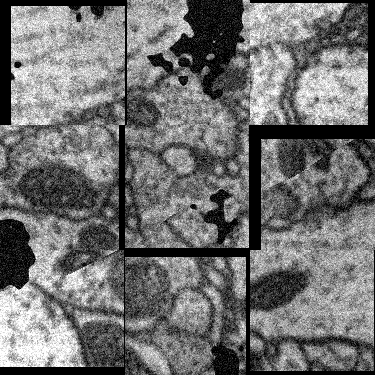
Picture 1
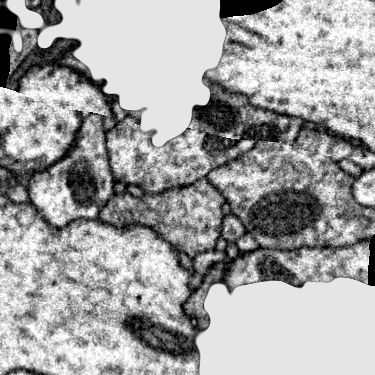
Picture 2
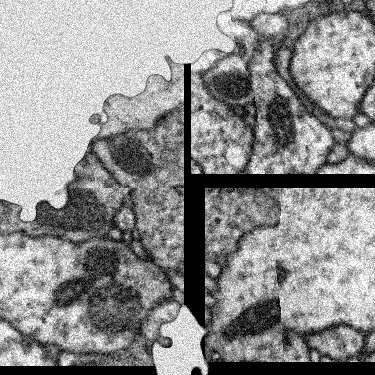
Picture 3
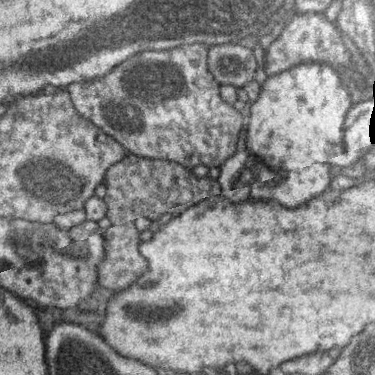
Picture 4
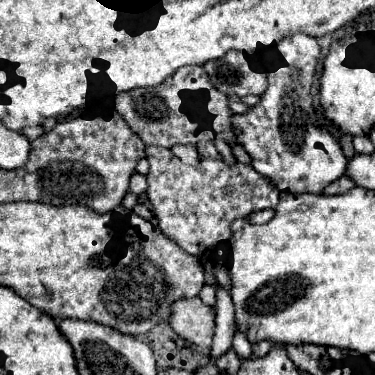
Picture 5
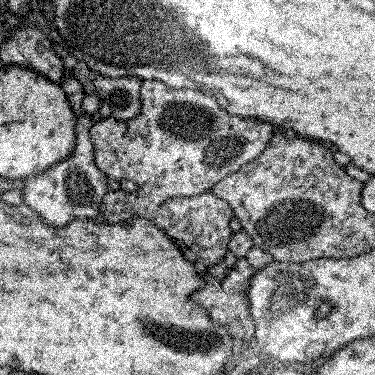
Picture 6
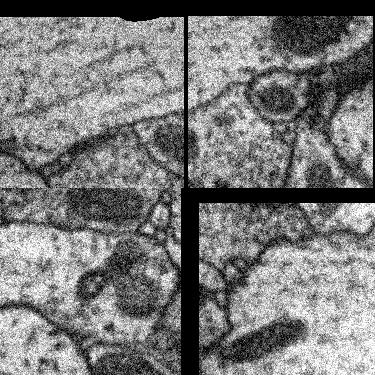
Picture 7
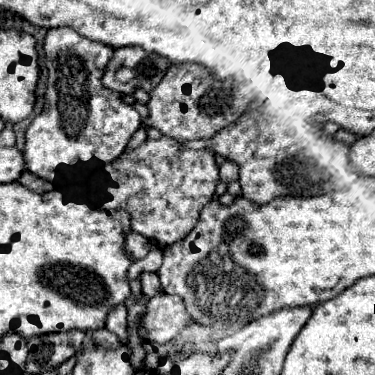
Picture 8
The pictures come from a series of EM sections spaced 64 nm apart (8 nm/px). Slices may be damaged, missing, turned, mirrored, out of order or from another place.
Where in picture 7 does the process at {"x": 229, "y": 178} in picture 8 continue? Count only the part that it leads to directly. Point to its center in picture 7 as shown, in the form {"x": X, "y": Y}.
{"x": 159, "y": 216}

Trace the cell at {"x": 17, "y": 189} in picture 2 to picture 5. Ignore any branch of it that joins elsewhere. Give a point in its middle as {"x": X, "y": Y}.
{"x": 340, "y": 187}

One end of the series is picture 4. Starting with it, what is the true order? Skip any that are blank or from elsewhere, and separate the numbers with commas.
4, 6, 2, 7, 3, 1, 5, 8

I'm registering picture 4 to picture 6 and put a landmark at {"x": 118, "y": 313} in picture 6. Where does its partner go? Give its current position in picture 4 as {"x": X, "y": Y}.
{"x": 228, "y": 290}

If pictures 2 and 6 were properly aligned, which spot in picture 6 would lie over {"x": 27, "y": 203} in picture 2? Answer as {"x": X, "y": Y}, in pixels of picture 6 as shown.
{"x": 21, "y": 203}

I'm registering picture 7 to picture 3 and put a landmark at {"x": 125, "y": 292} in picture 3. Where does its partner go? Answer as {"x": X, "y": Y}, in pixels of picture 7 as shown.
{"x": 157, "y": 284}

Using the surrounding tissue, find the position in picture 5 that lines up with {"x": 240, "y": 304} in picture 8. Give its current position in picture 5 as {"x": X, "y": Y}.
{"x": 126, "y": 310}

